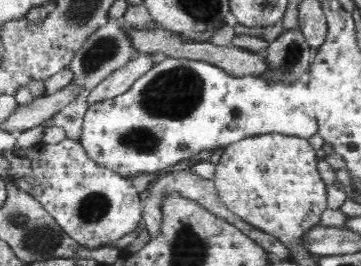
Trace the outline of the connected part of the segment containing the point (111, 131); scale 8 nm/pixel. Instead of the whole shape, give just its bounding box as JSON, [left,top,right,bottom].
[80,57,319,181]

